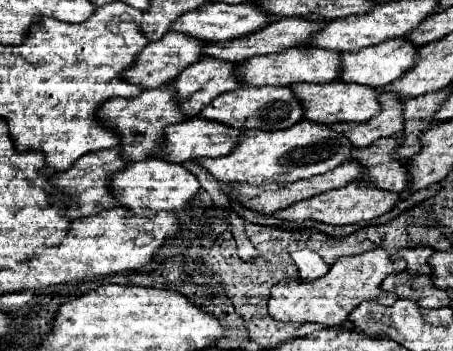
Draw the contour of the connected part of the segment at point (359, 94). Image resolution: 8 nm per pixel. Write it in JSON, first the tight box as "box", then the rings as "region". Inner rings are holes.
{"box":[291,82,381,124],"region":[[[327,82],[327,84],[297,84],[291,86],[297,98],[303,102],[303,118],[323,124],[337,122],[367,122],[369,118],[381,112],[381,104],[377,100],[379,92],[363,86],[363,84],[347,84],[347,82]]]}

